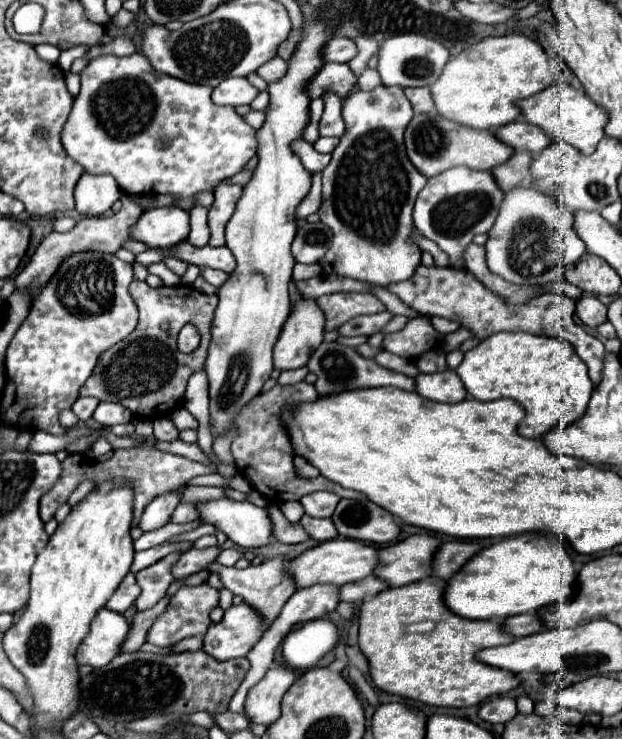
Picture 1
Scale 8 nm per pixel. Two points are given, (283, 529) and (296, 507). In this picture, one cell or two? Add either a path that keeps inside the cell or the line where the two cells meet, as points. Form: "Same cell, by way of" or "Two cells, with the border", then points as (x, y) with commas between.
Two cells, with the border (278, 503), (280, 510), (282, 511), (282, 514), (290, 522), (300, 523)

